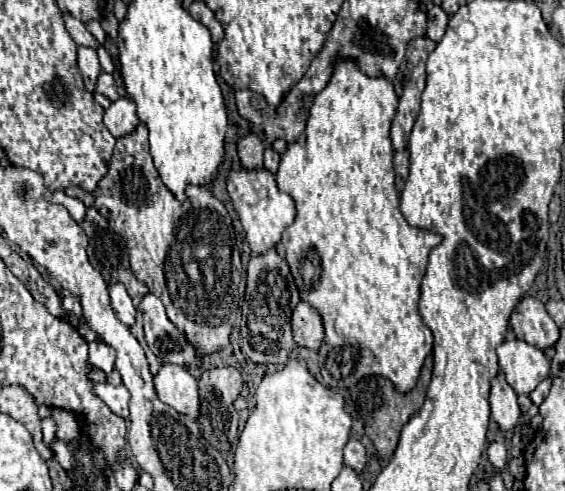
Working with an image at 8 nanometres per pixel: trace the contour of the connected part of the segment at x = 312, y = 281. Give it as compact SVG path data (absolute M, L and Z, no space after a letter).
M341 59L333 69L333 75L331 75L327 87L315 95L315 101L309 109L305 131L299 135L299 139L295 143L287 145L285 153L281 155L279 169L275 173L275 181L277 181L279 191L289 193L297 205L295 221L283 231L281 241L285 245L285 253L287 253L285 259L289 263L293 279L299 287L301 301L307 301L323 317L325 339L323 339L323 347L319 349L319 367L321 367L321 375L323 375L325 385L329 385L331 389L353 387L359 379L363 379L367 375L383 375L383 377L391 379L395 383L395 387L399 387L399 391L405 393L405 391L415 387L415 381L419 377L423 361L433 347L431 329L423 323L423 319L419 315L419 289L421 289L421 281L425 277L425 269L429 263L429 253L433 247L437 247L441 243L443 237L407 225L407 221L403 219L403 215L399 211L399 193L395 189L395 171L393 171L393 153L395 151L393 151L393 145L389 139L389 127L391 127L391 119L395 115L395 107L397 107L397 93L395 93L393 83L387 77L383 77L383 75L381 77L369 77L359 69L355 59Z

